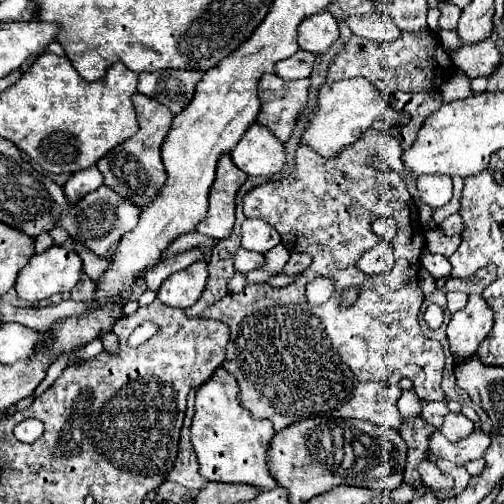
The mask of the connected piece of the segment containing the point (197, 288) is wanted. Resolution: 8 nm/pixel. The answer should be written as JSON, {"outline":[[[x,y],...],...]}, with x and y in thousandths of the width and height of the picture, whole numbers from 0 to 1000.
{"outline":[[[387,520],[375,532],[339,544],[312,575],[312,591],[343,611],[375,611],[403,583],[411,552],[411,520]]]}

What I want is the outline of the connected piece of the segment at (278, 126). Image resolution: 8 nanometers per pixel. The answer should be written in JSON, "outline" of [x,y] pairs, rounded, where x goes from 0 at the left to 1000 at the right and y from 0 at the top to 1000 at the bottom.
{"outline":[[[522,147],[514,159],[518,218],[514,246],[530,250],[558,282],[569,282],[593,222],[609,210],[609,175],[617,159],[562,159],[546,147]]]}

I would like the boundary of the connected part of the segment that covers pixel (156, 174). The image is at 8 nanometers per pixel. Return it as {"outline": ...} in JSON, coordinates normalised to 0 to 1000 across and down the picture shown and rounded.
{"outline":[[[268,183],[260,190],[260,198],[264,198],[264,210],[272,218],[276,262],[268,270],[260,270],[260,278],[248,278],[244,286],[228,290],[212,310],[204,310],[192,321],[192,333],[204,345],[216,373],[236,381],[248,397],[260,397],[264,405],[276,405],[276,413],[288,413],[292,405],[300,405],[300,397],[308,397],[315,373],[327,365],[327,353],[331,353],[323,321],[319,321],[319,286],[331,270],[331,258],[339,254],[343,226],[335,222],[331,210],[323,210],[312,198],[304,198],[296,190],[284,190],[276,183]]]}

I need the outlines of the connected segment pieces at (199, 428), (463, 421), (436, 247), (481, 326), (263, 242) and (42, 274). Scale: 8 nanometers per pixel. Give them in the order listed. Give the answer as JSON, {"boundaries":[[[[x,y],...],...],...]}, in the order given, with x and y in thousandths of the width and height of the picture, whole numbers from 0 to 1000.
{"boundaries":[[[[442,730],[391,770],[387,821],[379,841],[379,881],[391,897],[399,940],[415,956],[494,960],[510,972],[538,972],[550,964],[530,925],[530,893],[546,865],[546,853],[526,833],[502,833],[498,821],[470,794],[474,766],[466,750]]],[[[891,817],[879,833],[879,845],[875,845],[875,861],[895,877],[919,873],[935,857],[938,857],[938,837],[927,825],[919,825],[915,817]]],[[[851,456],[847,460],[847,496],[855,504],[879,504],[879,508],[895,508],[911,484],[915,484],[915,472],[911,468],[879,468],[871,456]]],[[[931,587],[927,607],[895,627],[887,675],[903,722],[942,706],[954,675],[962,675],[974,655],[974,635],[974,611],[954,587]]],[[[486,433],[478,448],[478,488],[486,496],[506,496],[526,504],[550,484],[558,484],[558,468],[534,440],[514,433]]],[[[105,488],[85,504],[69,504],[34,544],[34,560],[30,560],[34,587],[54,599],[73,599],[73,595],[97,591],[105,583],[141,579],[161,556],[161,528],[165,528],[165,520],[153,508],[153,500],[133,496],[125,488]]]]}

